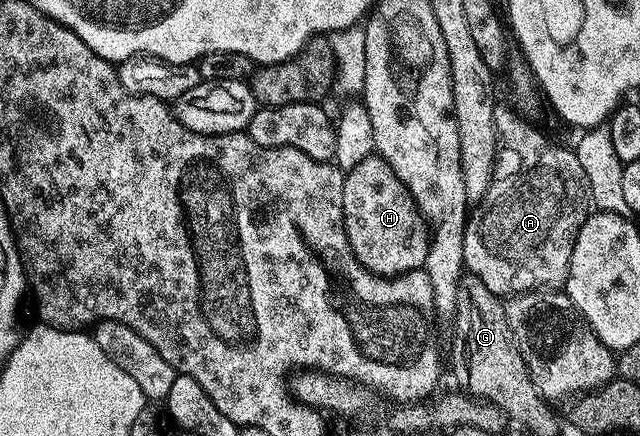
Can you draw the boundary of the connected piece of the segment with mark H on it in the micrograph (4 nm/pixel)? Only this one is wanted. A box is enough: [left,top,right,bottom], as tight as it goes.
[342,155,432,277]

